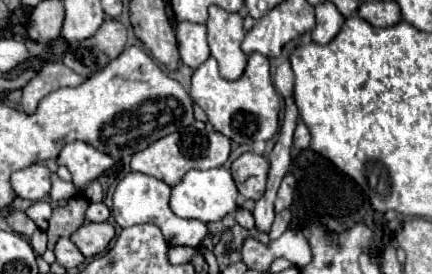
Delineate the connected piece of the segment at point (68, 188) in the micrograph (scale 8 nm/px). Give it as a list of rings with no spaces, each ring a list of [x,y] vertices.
[[[49,162],[49,168],[51,168],[51,184],[53,184],[53,186],[51,186],[51,192],[49,192],[51,200],[53,200],[53,202],[59,202],[59,200],[73,198],[73,196],[77,194],[75,184],[73,184],[73,182],[63,182],[63,180],[57,176],[57,172],[55,172],[55,164]]]

